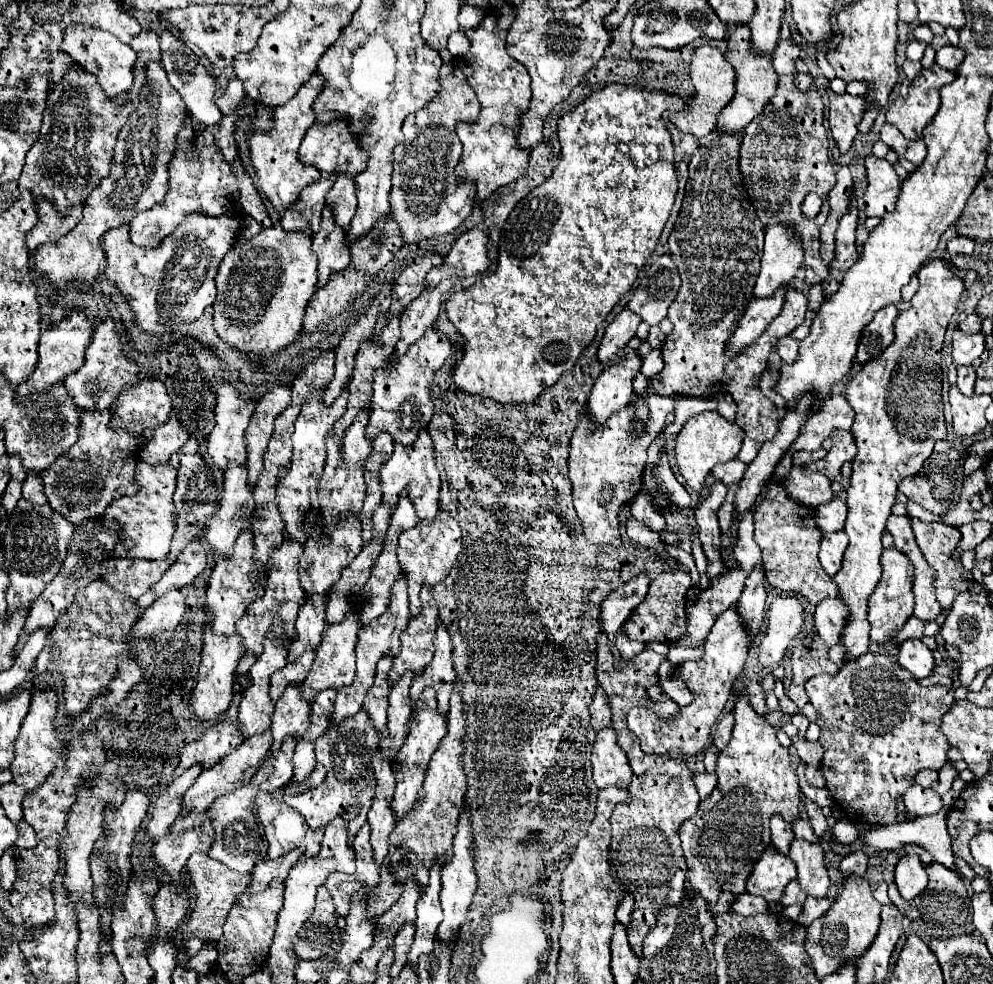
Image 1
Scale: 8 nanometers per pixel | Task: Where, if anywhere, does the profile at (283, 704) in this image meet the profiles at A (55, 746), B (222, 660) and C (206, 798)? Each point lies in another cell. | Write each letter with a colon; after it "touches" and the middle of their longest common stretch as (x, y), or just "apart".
A: apart
B: apart
C: touches (271, 741)

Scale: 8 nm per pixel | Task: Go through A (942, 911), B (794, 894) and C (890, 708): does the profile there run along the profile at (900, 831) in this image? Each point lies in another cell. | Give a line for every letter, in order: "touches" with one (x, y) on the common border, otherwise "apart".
A: touches (947, 867)
B: apart
C: touches (877, 825)

